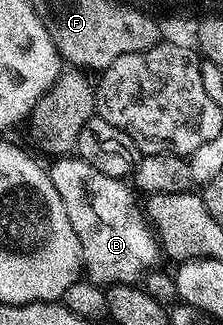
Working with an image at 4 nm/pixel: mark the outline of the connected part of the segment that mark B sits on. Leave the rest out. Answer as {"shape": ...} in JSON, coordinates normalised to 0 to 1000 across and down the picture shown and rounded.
{"shape":[[[265,486],[242,495],[247,508],[233,517],[220,517],[220,578],[265,600],[265,628],[283,637],[283,665],[300,674],[300,689],[318,698],[318,714],[336,723],[336,738],[354,748],[354,763],[372,772],[372,812],[390,822],[390,837],[381,837],[386,858],[404,862],[417,874],[439,874],[448,880],[493,880],[502,874],[601,874],[619,877],[637,865],[641,852],[659,846],[664,837],[682,834],[700,822],[695,812],[722,791],[722,754],[650,662],[646,643],[632,637],[628,618],[623,628],[605,618],[610,594],[592,588],[583,575],[565,578],[556,557],[525,542],[475,542],[453,535],[426,517],[399,511],[399,498],[350,486],[323,486],[323,492],[300,492],[318,486]]]}

